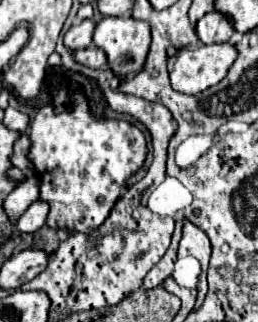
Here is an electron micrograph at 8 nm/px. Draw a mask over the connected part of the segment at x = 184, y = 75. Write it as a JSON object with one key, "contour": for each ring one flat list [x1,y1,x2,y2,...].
{"contour":[[231,43,199,45,197,49,181,49,167,59,171,85,175,91,195,95,217,85,237,57]]}

